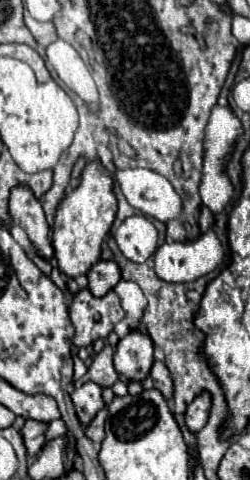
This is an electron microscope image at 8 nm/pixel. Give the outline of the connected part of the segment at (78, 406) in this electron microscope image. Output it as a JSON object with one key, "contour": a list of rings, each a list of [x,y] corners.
{"contour":[[[93,381],[83,383],[81,387],[75,387],[71,393],[71,399],[73,399],[77,417],[81,419],[83,427],[87,427],[89,421],[95,417],[95,413],[105,407],[105,401],[101,397],[101,385]]]}

